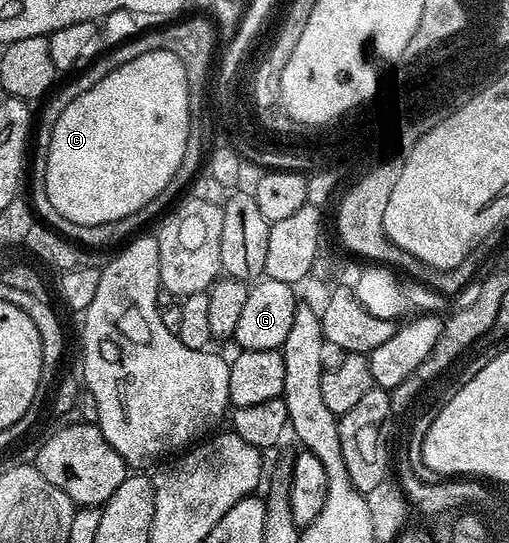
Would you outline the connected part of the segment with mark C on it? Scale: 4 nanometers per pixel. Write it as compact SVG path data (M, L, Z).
M170 50L138 54L138 58L126 62L126 66L110 70L110 74L106 74L102 82L90 86L86 94L78 94L78 98L62 110L58 122L54 122L44 175L50 206L54 206L62 218L82 226L118 222L142 210L142 206L158 198L158 194L166 190L170 178L178 174L186 149L187 130L184 63L170 54Z

